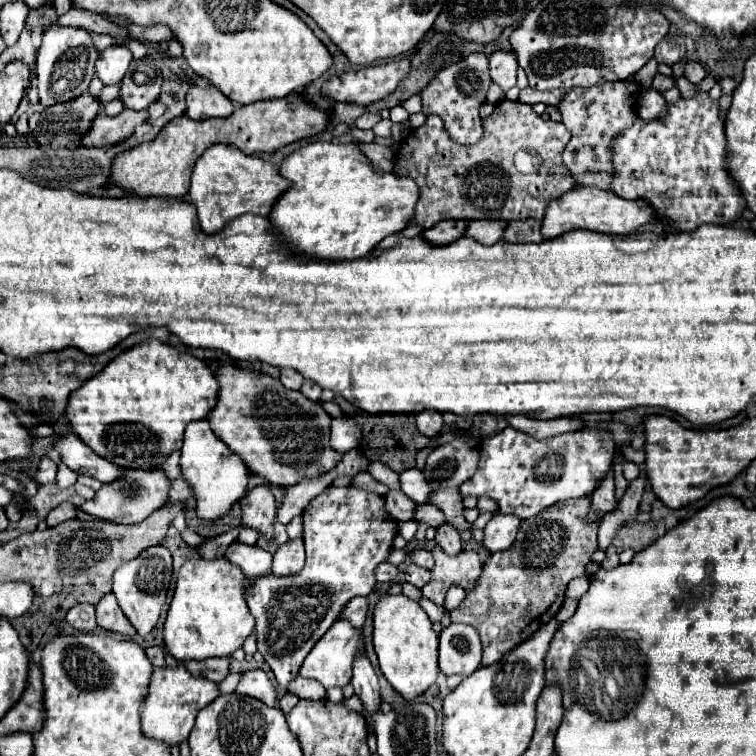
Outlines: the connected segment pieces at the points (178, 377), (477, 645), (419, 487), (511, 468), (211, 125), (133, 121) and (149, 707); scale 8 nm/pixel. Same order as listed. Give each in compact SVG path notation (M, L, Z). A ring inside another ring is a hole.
M149 339L119 353L97 377L75 389L65 413L73 433L99 457L119 467L155 469L171 451L181 449L187 423L205 419L215 397L217 381L205 361Z
M451 623L439 635L439 669L445 675L469 677L481 667L481 641L471 625Z
M407 469L403 473L399 473L399 483L401 483L401 491L413 499L415 503L425 503L431 489L427 485L427 481L423 481L423 473L419 469Z
M505 427L481 439L479 467L475 475L459 487L459 493L463 499L491 497L497 501L499 513L529 519L557 501L589 497L611 467L613 445L611 433L601 427L579 429L543 441L513 427Z
M295 93L283 99L257 101L251 105L237 107L233 115L225 119L193 121L181 115L169 121L153 141L141 143L137 147L131 147L119 153L113 159L109 179L113 185L141 199L147 199L147 197L181 199L187 195L195 161L199 159L199 155L203 155L203 151L209 145L215 145L215 143L233 145L245 155L261 153L261 151L271 153L271 151L281 149L283 145L303 139L305 137L303 131L307 131L307 139L323 133L329 127L329 123L331 123L331 115L325 109L315 107L305 95L295 95Z
M125 109L121 115L117 117L107 117L103 113L99 113L93 119L93 125L89 129L89 133L85 133L85 137L81 139L83 147L105 147L105 145L117 145L121 141L125 141L127 137L133 135L135 127L145 123L147 119L147 111L133 111L133 109Z
M155 667L153 669L149 693L145 695L145 701L141 701L141 731L145 737L157 739L169 747L181 745L183 741L187 741L187 737L193 729L197 711L207 707L209 703L213 703L219 695L217 683L203 679L203 677L197 677L197 699L181 699L181 697L187 697L183 691L189 691L187 669L171 669L171 667ZM181 673L185 673L185 687L183 689L181 689Z

